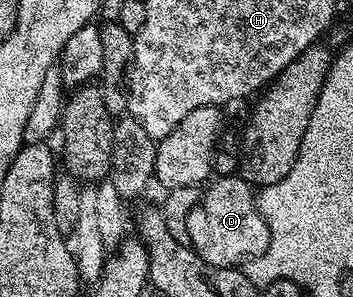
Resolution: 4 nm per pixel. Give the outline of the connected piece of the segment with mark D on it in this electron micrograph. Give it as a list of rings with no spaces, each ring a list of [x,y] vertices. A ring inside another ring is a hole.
[[[238,175],[216,177],[203,190],[199,205],[190,211],[190,219],[186,219],[186,229],[190,231],[192,250],[219,269],[236,267],[254,257],[261,257],[266,247],[270,247],[270,231],[266,219],[260,214],[257,194],[253,186]]]

